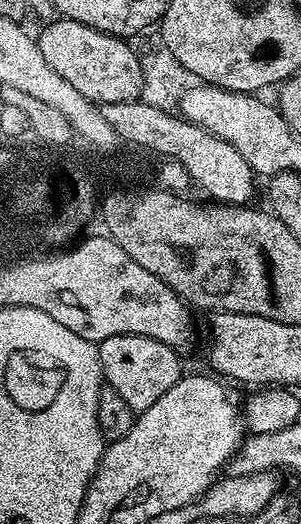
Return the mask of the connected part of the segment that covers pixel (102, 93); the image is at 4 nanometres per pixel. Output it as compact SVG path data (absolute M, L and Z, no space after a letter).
M51 19L44 25L47 26L37 33L41 56L53 71L57 71L57 75L61 75L61 79L68 81L76 91L81 91L85 99L99 107L140 100L143 79L139 55L134 48L131 50L127 46L130 44L124 38L66 19Z

